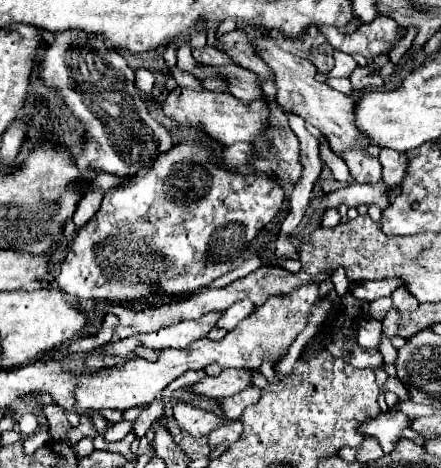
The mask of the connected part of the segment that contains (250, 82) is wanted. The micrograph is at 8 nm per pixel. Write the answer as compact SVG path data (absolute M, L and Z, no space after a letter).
M226 65L226 67L204 67L192 71L196 79L204 79L208 73L222 73L230 79L230 93L240 99L242 103L252 103L254 99L262 97L262 87L260 87L260 77L244 67L238 65Z

